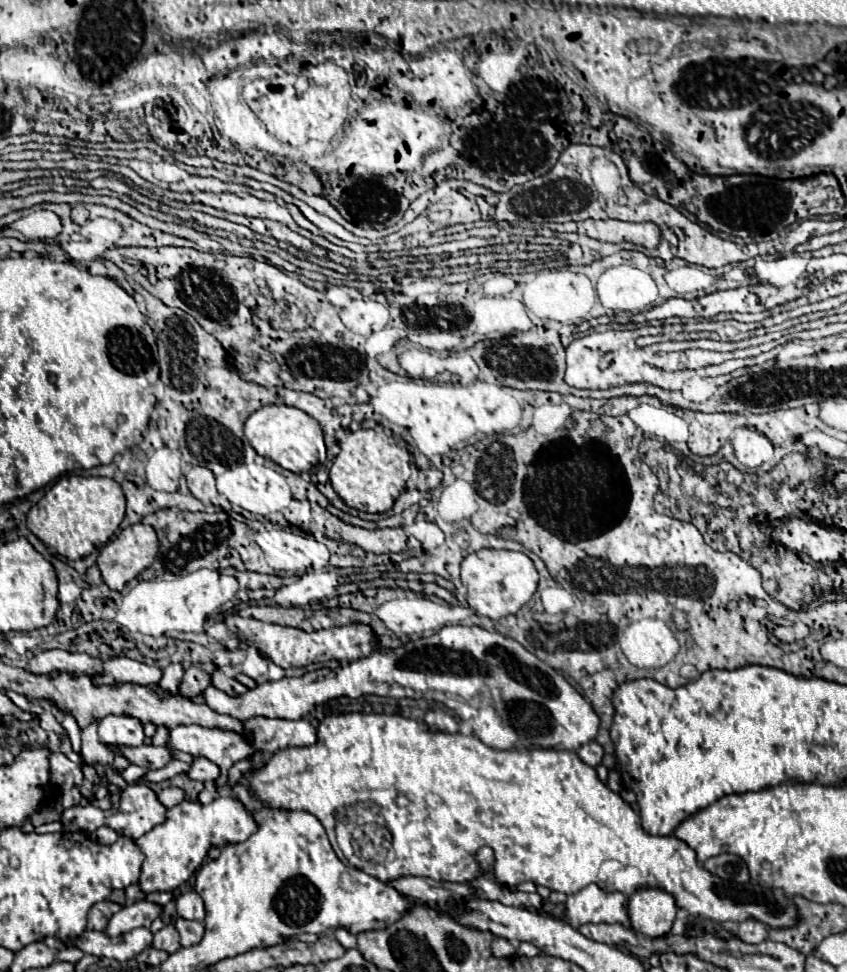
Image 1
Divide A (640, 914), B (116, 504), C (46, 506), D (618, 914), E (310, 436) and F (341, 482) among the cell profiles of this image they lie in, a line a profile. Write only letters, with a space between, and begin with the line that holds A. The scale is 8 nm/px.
A
B C
D
E
F

